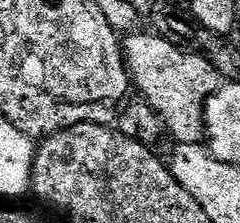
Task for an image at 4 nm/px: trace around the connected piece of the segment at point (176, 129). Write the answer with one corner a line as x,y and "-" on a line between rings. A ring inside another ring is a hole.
135,30
125,37
126,70
137,95
150,104
175,145
202,144
206,138
206,100
220,87
220,77
202,56
178,48
164,37

